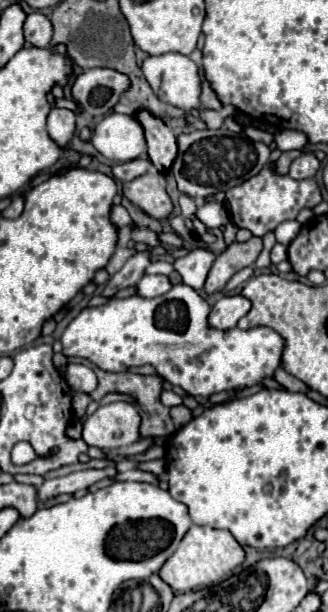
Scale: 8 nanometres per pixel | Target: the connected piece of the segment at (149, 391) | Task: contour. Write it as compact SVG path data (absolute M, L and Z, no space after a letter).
M84 360L82 364L90 366L98 376L98 388L96 388L96 392L92 392L92 400L100 400L106 392L130 394L136 400L138 412L142 416L142 426L140 426L142 436L162 436L162 438L166 438L176 430L174 424L172 424L172 418L170 418L170 410L160 402L160 394L162 394L162 378L160 376L140 376L140 374L128 374L128 372L106 372L106 370L100 370L98 366L94 366L88 360Z

